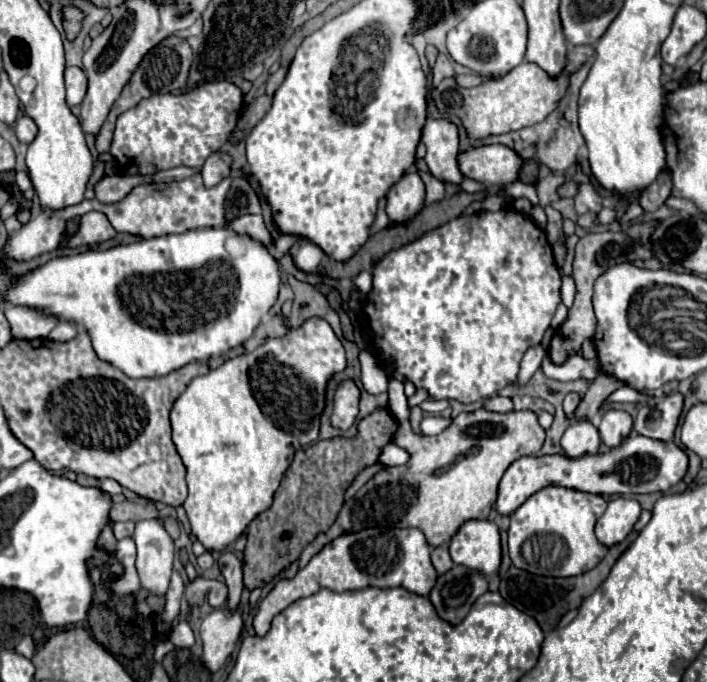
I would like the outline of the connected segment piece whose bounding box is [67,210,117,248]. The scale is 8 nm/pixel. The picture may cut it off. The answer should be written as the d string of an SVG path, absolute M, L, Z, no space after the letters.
M87 212L79 220L79 230L67 240L69 248L81 246L81 244L99 244L109 238L115 238L115 228L109 224L107 216L103 212Z

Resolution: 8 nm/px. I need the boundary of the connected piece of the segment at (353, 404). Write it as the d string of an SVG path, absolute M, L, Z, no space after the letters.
M343 380L335 388L331 424L337 430L347 430L355 424L355 418L359 414L359 396L361 396L361 390L353 380Z

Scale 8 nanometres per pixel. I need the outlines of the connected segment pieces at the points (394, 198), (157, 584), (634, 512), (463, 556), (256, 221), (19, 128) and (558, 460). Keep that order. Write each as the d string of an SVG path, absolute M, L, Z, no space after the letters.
M405 174L387 194L387 216L393 224L411 220L425 202L425 186L419 174Z
M141 520L135 526L137 572L141 588L153 596L165 596L173 570L173 540L157 520Z
M615 498L609 502L605 514L595 524L595 536L597 540L611 548L627 538L627 534L633 530L637 518L641 514L641 506L633 498Z
M469 520L453 536L449 552L455 564L491 576L501 566L499 528L489 520Z
M253 214L241 216L239 220L233 220L233 222L231 222L231 228L233 228L237 234L247 234L247 236L251 236L253 240L265 244L269 250L273 248L273 240L271 240L269 230L267 230L265 224L263 224L263 216L253 216Z
M21 116L19 120L17 120L17 126L15 126L15 132L17 132L17 138L21 140L21 142L33 142L33 138L37 136L37 124L29 118L29 116Z
M631 432L617 448L607 454L587 454L581 458L567 458L563 454L553 456L525 456L515 460L499 482L499 496L495 510L503 516L513 514L531 494L545 486L565 486L591 494L647 494L665 492L683 480L689 466L687 454L675 442L653 440Z

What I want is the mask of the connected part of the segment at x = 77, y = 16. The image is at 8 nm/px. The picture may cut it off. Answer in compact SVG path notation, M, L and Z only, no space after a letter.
M71 6L71 8L63 10L63 20L65 20L65 34L67 34L67 38L75 38L79 34L83 14L77 8Z

